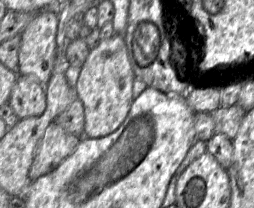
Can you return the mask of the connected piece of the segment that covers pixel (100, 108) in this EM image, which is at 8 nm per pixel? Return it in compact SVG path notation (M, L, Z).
M113 36L88 53L79 68L72 98L75 97L83 108L83 137L97 139L118 129L126 118L132 100L132 84L135 79L127 49L122 36Z

